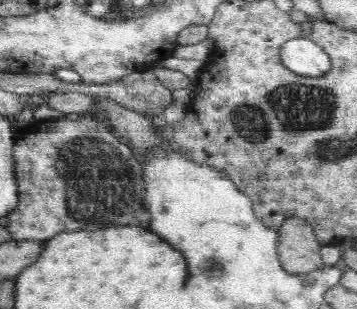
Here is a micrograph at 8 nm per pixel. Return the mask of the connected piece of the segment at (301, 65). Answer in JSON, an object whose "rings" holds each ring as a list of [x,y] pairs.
{"rings":[[[310,36],[291,38],[281,46],[281,63],[301,77],[320,77],[331,70],[331,59]]]}

